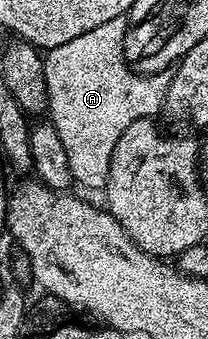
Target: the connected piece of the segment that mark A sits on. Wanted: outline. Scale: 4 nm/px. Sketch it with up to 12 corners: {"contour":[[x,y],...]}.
{"contour":[[110,18],[47,49],[47,113],[72,179],[103,189],[130,122],[155,117],[167,71],[124,57]]}

